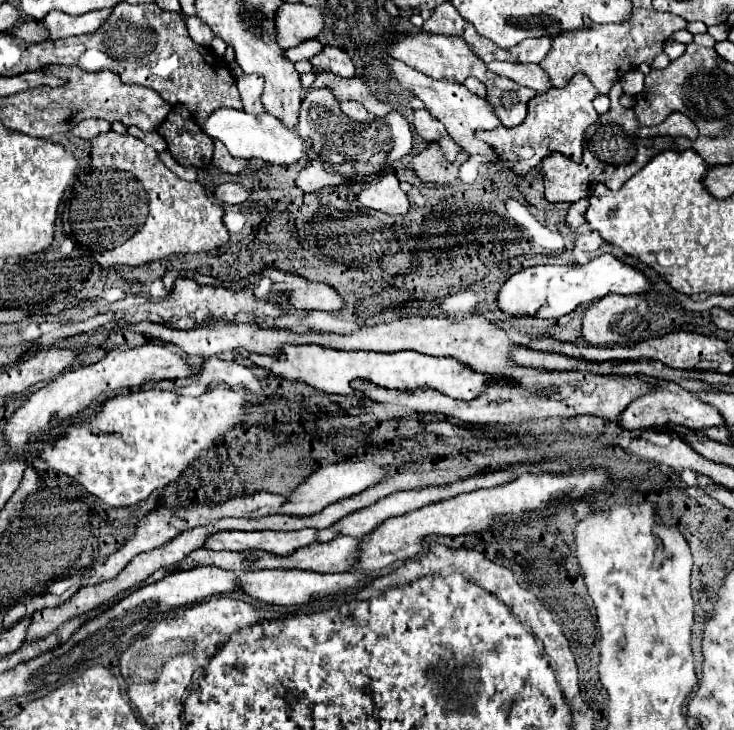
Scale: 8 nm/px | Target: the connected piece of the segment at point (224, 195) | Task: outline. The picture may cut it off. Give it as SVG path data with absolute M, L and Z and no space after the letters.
M225 182L219 184L215 188L215 198L221 204L241 204L249 198L249 190L243 188L243 184L235 184L235 182Z

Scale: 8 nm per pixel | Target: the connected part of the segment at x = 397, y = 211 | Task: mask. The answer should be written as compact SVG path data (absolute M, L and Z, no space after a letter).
M387 174L377 182L367 184L357 198L363 206L389 216L405 216L409 212L407 194L401 190L395 174Z

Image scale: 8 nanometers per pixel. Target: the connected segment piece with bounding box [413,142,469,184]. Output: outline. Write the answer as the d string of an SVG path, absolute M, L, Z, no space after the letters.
M431 142L425 150L421 150L419 154L413 156L413 170L417 174L417 178L421 178L423 182L433 182L433 184L449 184L457 180L459 168L463 162L469 158L466 152L457 155L457 162L449 164L443 154L439 144Z

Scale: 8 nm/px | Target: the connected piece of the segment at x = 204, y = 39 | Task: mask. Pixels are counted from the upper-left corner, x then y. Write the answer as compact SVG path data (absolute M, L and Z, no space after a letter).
M197 16L187 18L187 30L189 30L189 36L201 46L209 46L213 40L213 30L205 22L201 22Z

